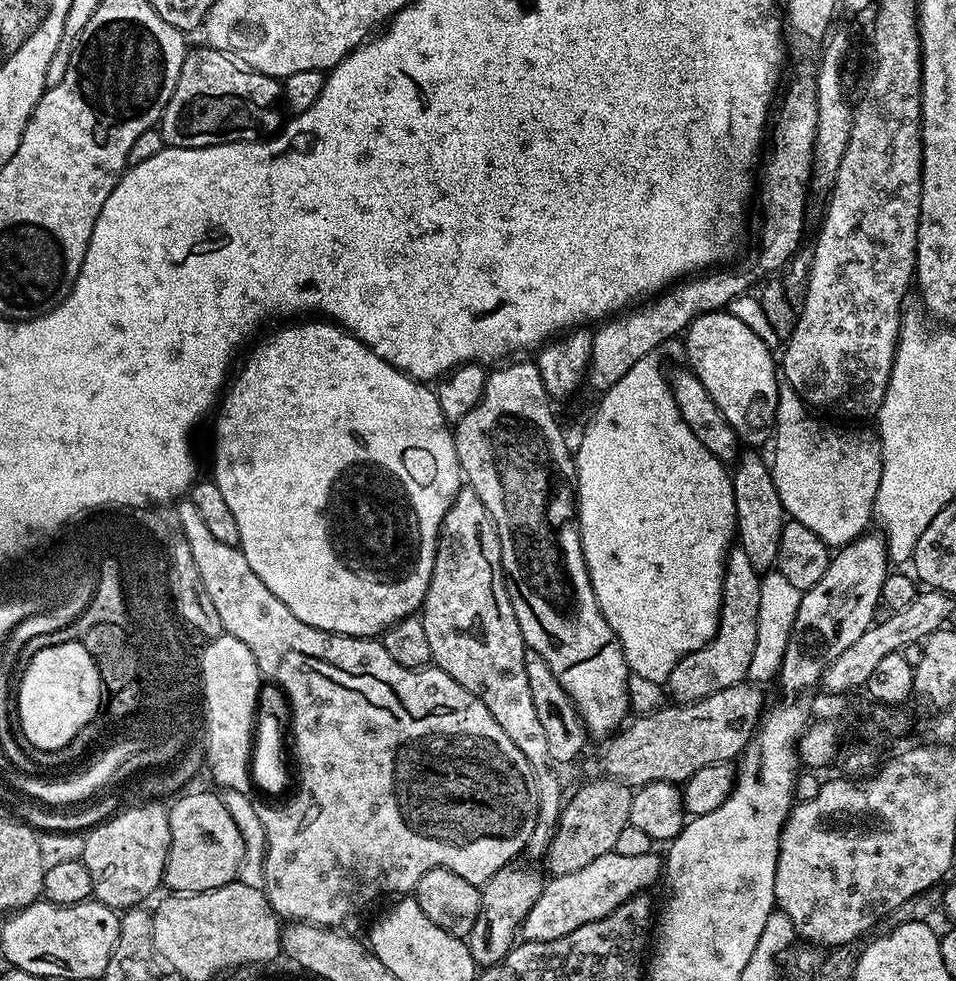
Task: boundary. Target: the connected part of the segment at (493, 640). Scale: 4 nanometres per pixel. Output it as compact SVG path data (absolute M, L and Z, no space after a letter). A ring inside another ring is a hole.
M461 487L450 510L446 510L446 518L442 518L434 570L419 618L429 639L435 667L479 698L531 766L536 809L524 840L524 852L536 860L547 855L556 837L564 793L556 772L558 765L551 757L546 733L530 697L525 668L527 648L518 620L514 618L508 586L504 582L496 584L496 572L498 576L501 566L500 544L495 535L496 527L486 506L482 506L482 498L478 498L472 488ZM536 832L548 832L548 836L544 836L545 848L536 844L536 840L540 840Z

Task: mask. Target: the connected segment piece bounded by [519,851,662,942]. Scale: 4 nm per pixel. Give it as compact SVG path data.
M611 851L602 854L602 858L594 858L590 866L574 870L574 874L552 876L545 883L542 894L538 894L538 902L530 906L530 914L526 914L520 924L519 935L530 942L554 942L554 938L562 938L586 922L606 918L606 914L622 906L622 902L647 893L647 888L661 879L662 860L656 855L655 851L650 851L634 858Z

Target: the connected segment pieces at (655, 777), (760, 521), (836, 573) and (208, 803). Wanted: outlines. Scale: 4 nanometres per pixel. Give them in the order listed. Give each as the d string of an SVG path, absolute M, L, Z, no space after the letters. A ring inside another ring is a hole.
M741 682L692 704L677 703L672 706L676 708L665 706L656 712L645 712L632 718L636 720L629 719L619 731L601 743L604 744L600 748L600 768L604 771L601 773L613 780L621 780L633 790L659 780L680 786L698 770L702 770L702 766L735 761L752 740L752 735L756 733L756 728L765 715L764 696L760 692L763 691L757 685Z
M748 450L748 453L741 455L735 461L734 471L731 473L732 485L734 486L734 506L736 507L736 531L738 546L750 558L750 566L754 566L756 571L764 574L775 569L778 558L778 542L782 538L786 513L782 502L778 498L778 490L774 490L774 478L771 467L760 456L755 456L755 451Z
M865 534L854 542L844 545L829 559L826 574L818 578L818 582L809 592L803 593L798 606L797 617L794 618L794 630L790 642L786 646L786 654L782 658L782 666L778 677L781 684L788 692L804 692L821 683L824 671L835 662L842 650L847 650L877 619L876 608L881 607L880 595L882 582L886 582L890 571L888 548L884 544L883 535Z
M188 792L168 808L170 846L163 887L176 894L209 892L233 883L244 857L242 834L226 810L223 799L212 792Z

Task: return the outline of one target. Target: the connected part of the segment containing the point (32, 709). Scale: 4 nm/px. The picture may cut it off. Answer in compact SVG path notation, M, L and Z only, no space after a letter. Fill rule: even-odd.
M75 640L38 650L38 654L34 654L34 658L30 658L23 668L18 676L14 712L25 741L31 747L33 744L40 754L67 749L67 744L77 739L79 732L97 717L102 708L106 693L99 666L86 646Z

